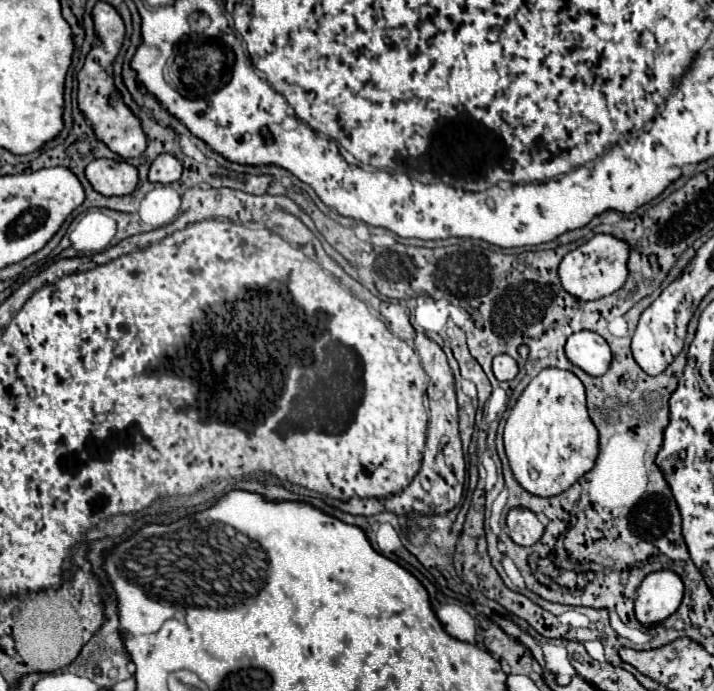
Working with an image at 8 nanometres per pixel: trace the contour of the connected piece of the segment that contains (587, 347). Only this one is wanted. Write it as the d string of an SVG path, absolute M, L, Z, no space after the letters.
M589 330L575 332L567 338L565 356L589 376L603 376L611 364L609 344Z

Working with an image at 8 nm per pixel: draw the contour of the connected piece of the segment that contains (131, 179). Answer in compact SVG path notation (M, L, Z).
M93 160L85 168L85 176L93 190L103 196L125 196L137 186L137 168L117 160Z

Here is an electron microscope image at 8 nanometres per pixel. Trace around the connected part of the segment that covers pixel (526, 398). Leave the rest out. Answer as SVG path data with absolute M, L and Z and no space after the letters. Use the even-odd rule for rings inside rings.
M545 368L529 382L507 418L505 452L515 480L541 498L565 492L591 470L597 458L597 430L585 408L585 388L575 374Z

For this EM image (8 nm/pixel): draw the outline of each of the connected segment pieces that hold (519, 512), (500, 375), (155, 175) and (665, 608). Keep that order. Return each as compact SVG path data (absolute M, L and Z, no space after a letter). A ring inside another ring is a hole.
M511 508L507 514L507 526L511 540L519 546L531 546L543 534L543 524L527 508Z
M499 354L499 356L495 356L493 358L493 374L495 374L495 378L499 380L499 382L503 382L503 380L513 380L515 376L517 376L517 362L511 358L511 356L507 356L507 354Z
M161 154L153 160L147 178L149 178L149 182L171 184L171 182L177 182L181 178L181 172L183 172L183 166L175 156Z
M651 572L637 590L635 616L645 628L651 628L669 618L679 608L681 598L683 582L675 572Z

